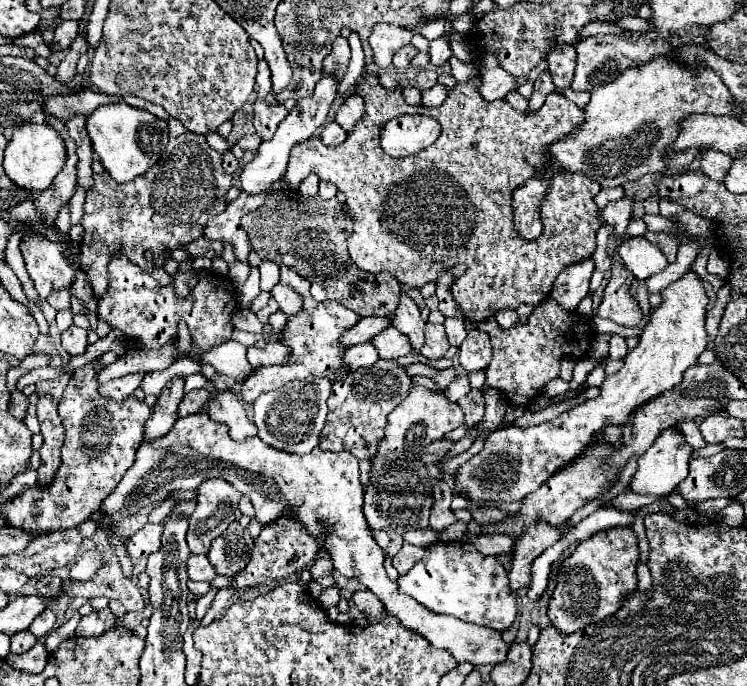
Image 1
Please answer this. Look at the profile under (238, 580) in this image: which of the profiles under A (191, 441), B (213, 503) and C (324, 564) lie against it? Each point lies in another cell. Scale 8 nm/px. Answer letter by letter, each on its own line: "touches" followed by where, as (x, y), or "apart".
A: touches (299, 522)
B: apart
C: touches (315, 559)

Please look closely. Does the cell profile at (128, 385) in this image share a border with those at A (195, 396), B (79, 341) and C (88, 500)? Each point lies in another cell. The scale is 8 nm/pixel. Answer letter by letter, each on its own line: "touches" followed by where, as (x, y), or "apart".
A: apart
B: apart
C: touches (108, 398)

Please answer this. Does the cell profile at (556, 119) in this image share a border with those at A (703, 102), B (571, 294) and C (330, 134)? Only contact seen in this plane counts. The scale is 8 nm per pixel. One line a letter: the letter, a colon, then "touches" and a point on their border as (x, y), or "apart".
A: touches (550, 185)
B: touches (562, 270)
C: touches (329, 145)

